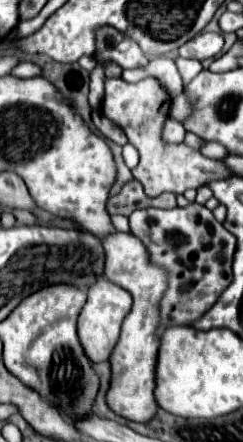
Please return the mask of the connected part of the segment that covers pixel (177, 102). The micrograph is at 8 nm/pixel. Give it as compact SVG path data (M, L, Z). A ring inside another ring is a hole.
M178 95L172 99L170 103L170 115L178 121L182 121L182 117L186 117L186 113L190 113L190 105L186 105L186 97Z

